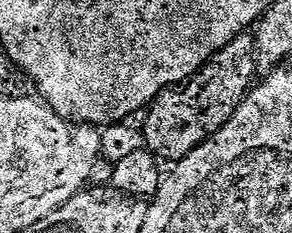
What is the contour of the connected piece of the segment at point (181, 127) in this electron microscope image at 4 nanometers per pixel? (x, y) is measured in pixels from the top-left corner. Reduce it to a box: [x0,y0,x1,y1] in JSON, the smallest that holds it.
[141,33,257,161]

